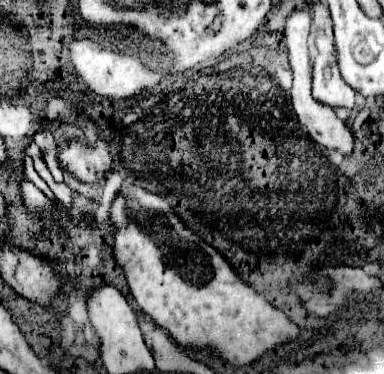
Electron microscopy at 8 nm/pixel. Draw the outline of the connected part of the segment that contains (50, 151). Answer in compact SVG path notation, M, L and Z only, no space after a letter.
M41 130L34 135L33 141L39 146L42 153L44 154L45 163L54 180L58 183L63 182L63 170L56 161L57 142L51 132L48 130Z

